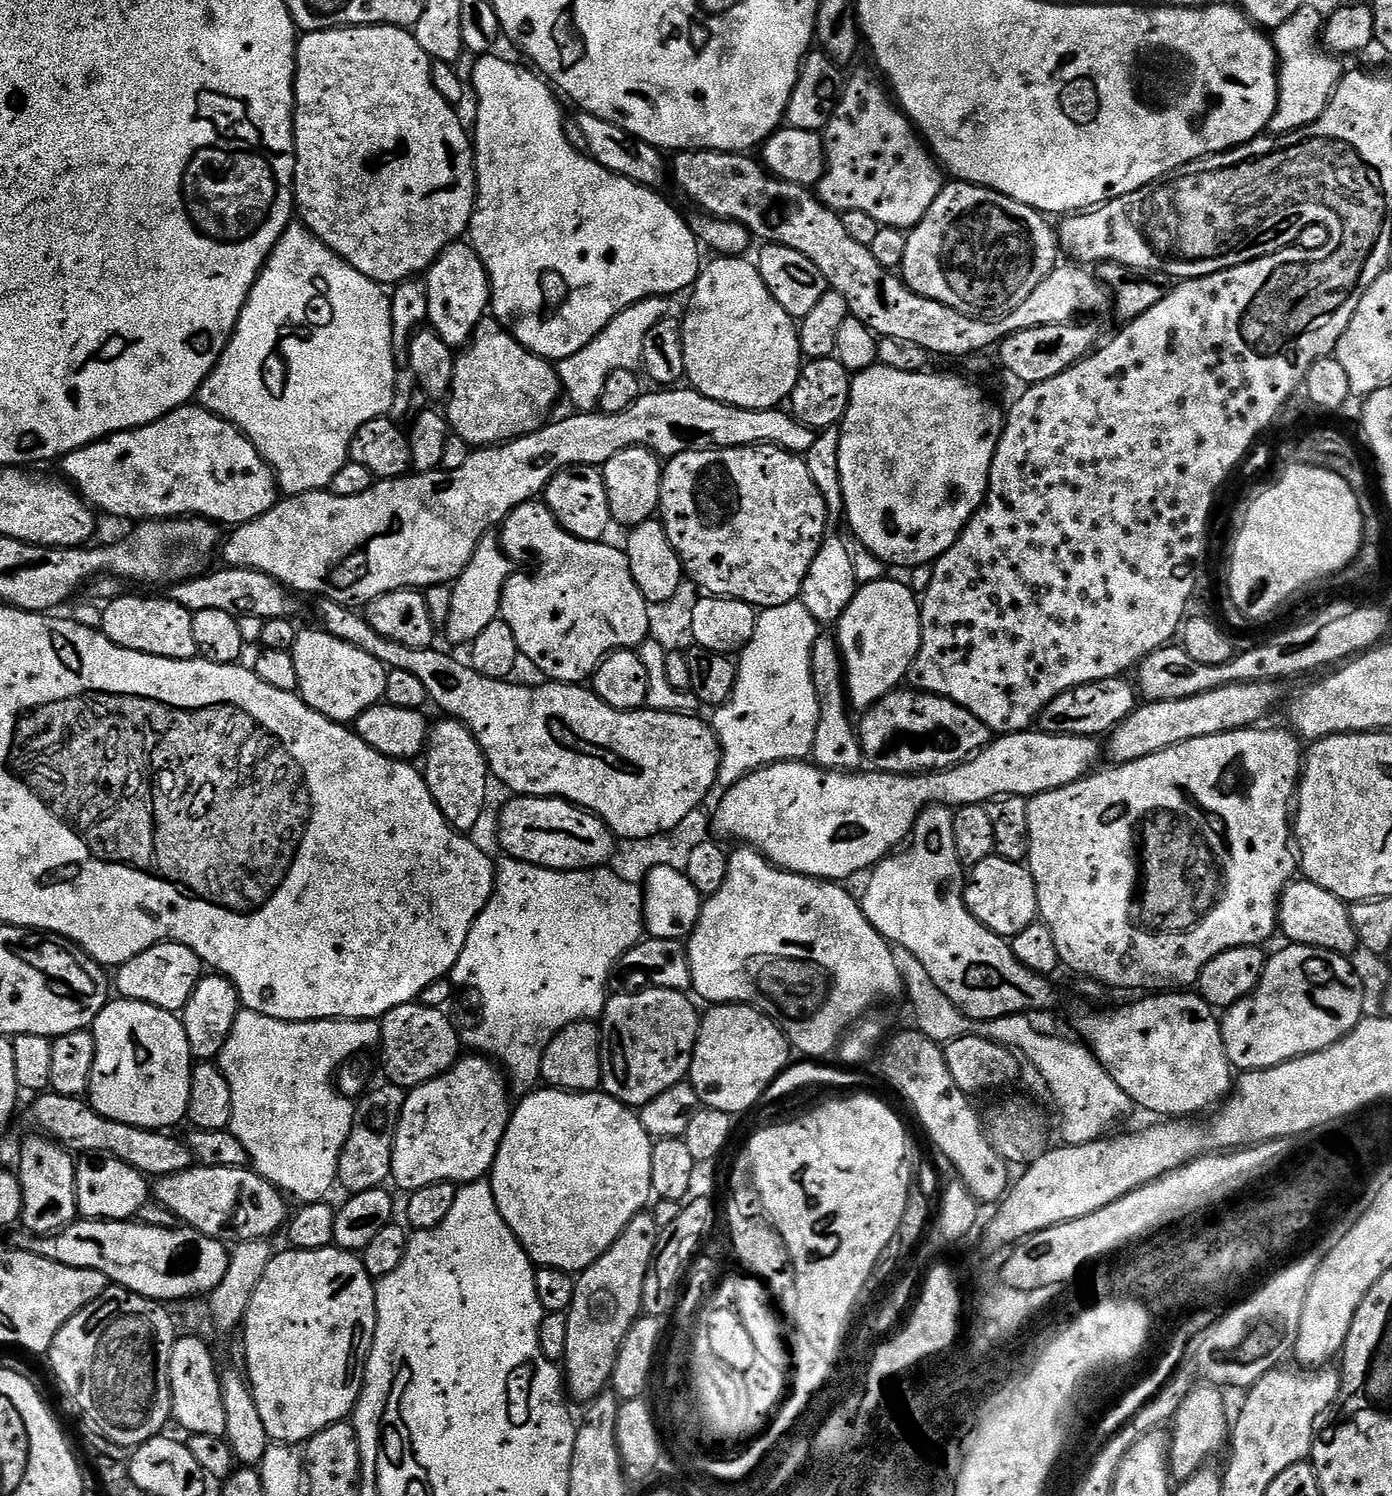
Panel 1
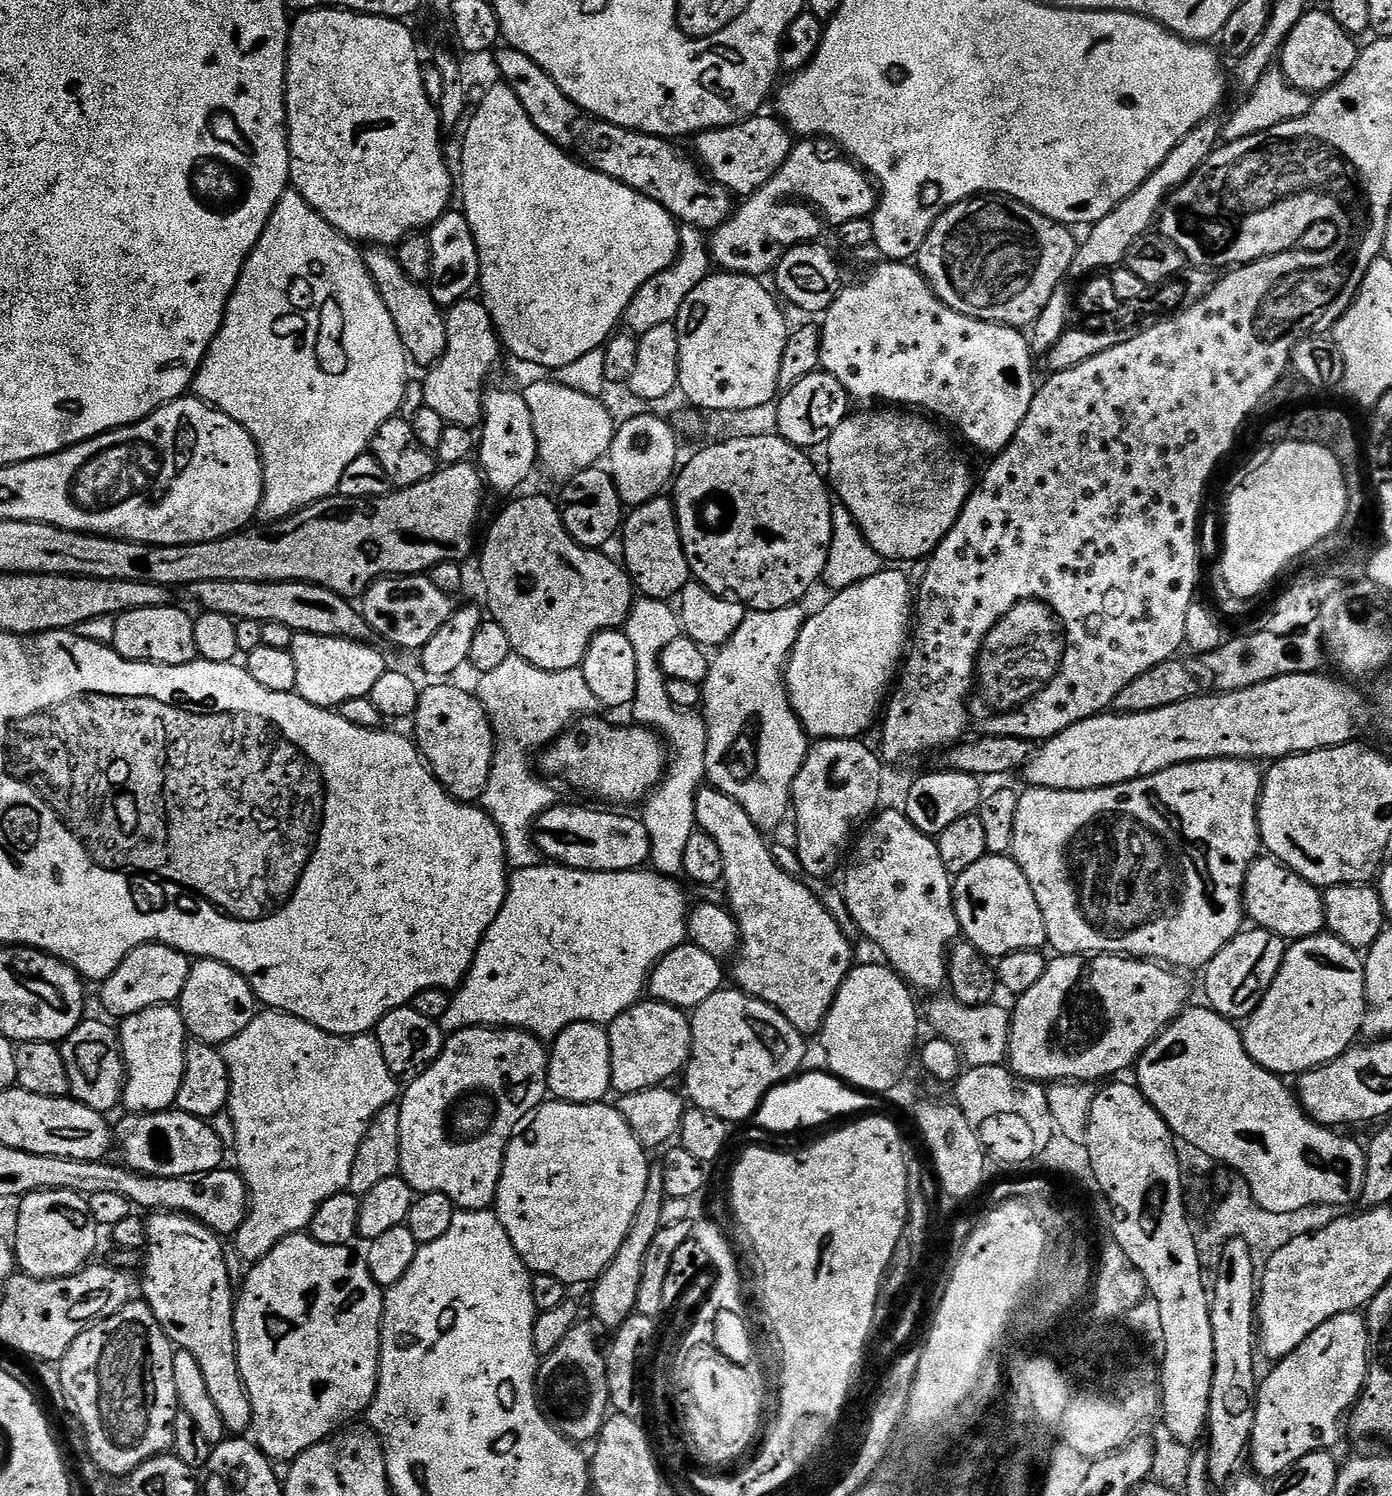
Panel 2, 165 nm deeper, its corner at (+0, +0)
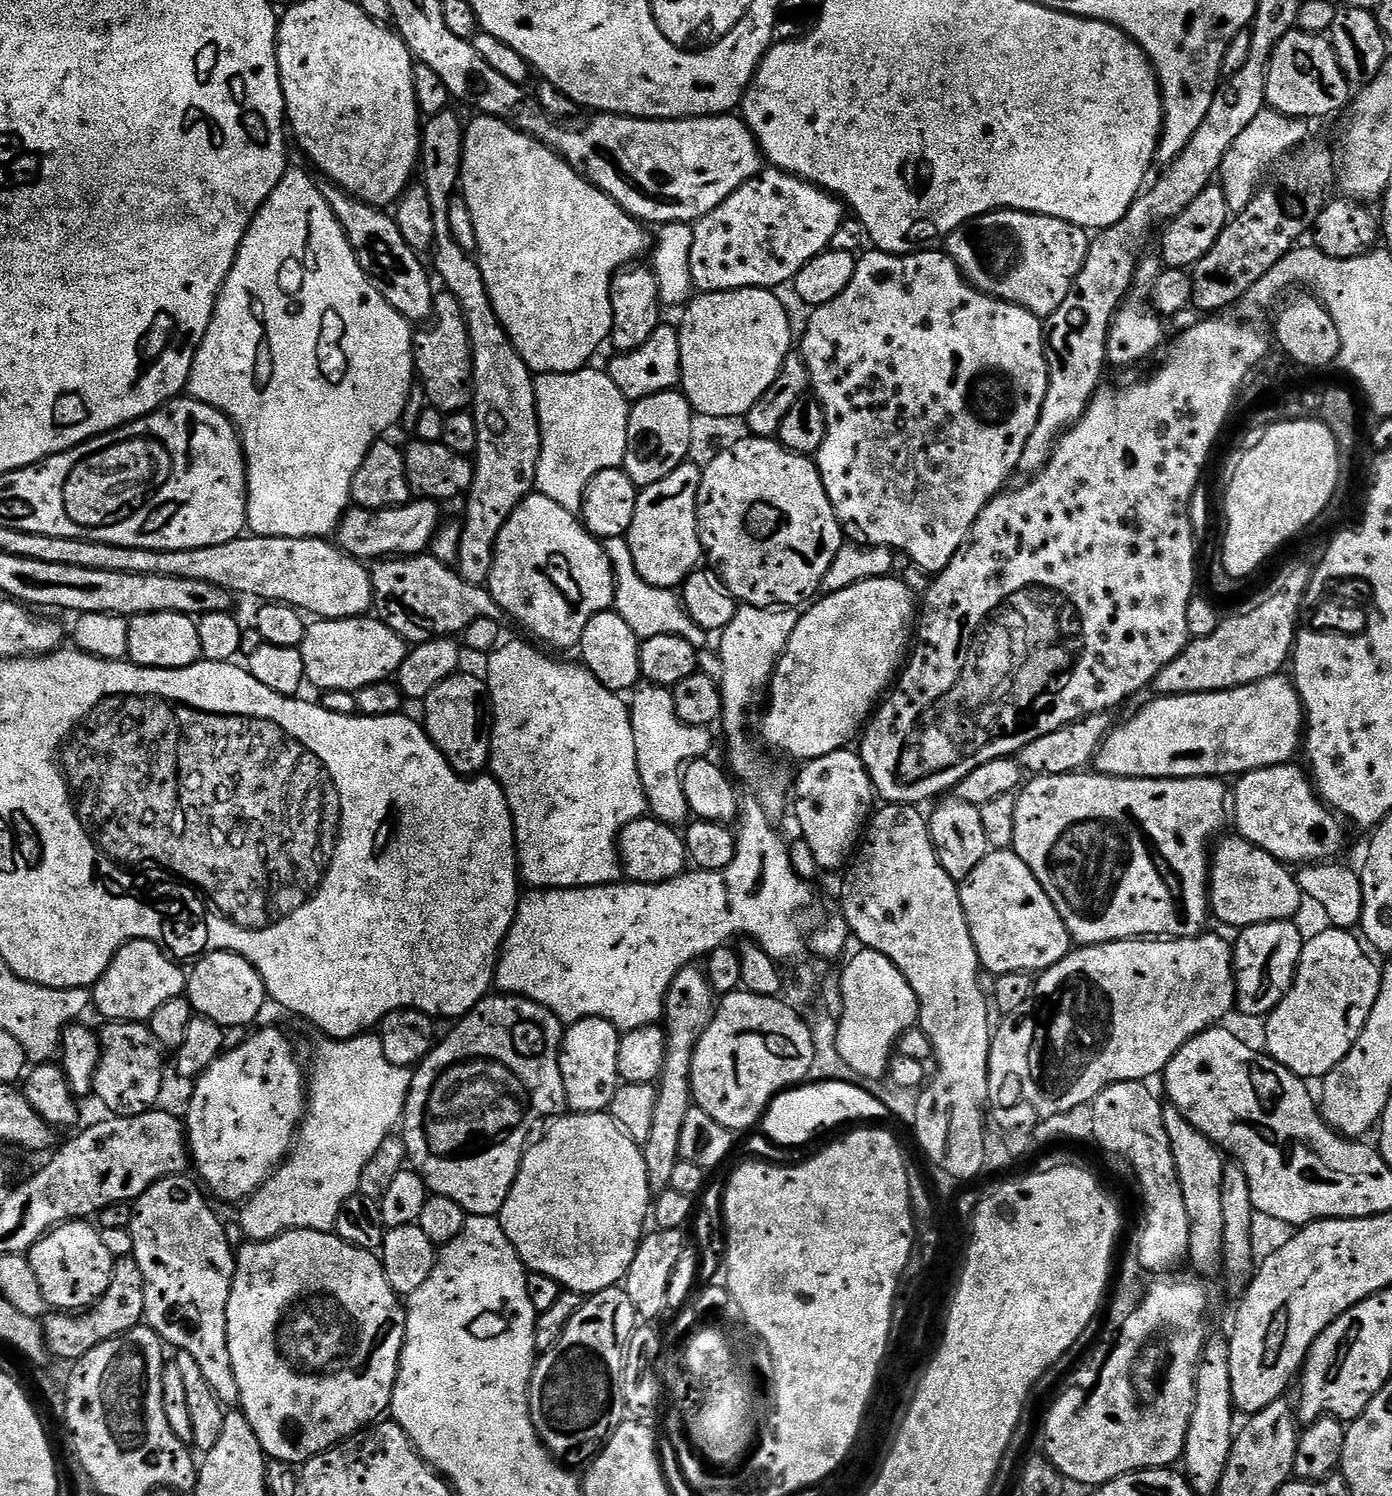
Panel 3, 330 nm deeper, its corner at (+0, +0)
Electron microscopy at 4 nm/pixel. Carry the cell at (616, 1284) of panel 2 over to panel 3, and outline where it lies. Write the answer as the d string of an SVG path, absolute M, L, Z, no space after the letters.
M696 966L682 969L668 987L664 999L662 1027L668 1038L666 1058L660 1071L656 1093L658 1102L654 1102L654 1122L650 1129L650 1138L642 1145L646 1162L646 1178L653 1194L659 1194L672 1186L670 1178L674 1166L678 1166L680 1143L682 1142L682 1125L686 1123L686 1114L694 1106L692 1099L692 1059L694 1050L712 1021L714 1011L714 993L708 985L708 977Z

